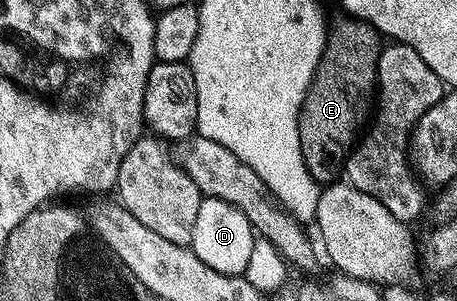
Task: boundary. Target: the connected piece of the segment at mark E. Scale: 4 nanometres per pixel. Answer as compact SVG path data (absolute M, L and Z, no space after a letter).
M341 16L335 21L333 18L329 26L326 46L321 59L318 60L318 70L314 73L314 78L310 80L306 97L302 100L302 109L298 112L300 151L304 155L308 175L312 175L312 179L320 183L334 183L343 176L346 160L350 158L350 150L359 140L372 113L372 102L375 100L378 84L378 60L384 48L383 38L377 29L373 29L366 21L360 21L356 17Z

